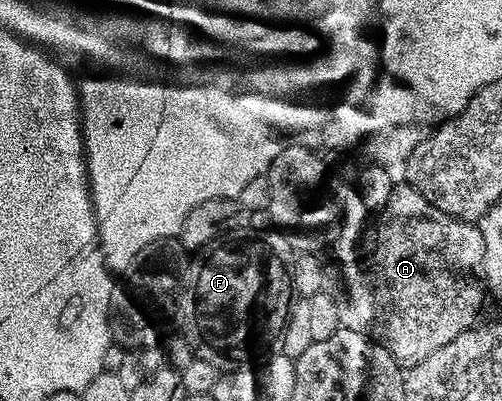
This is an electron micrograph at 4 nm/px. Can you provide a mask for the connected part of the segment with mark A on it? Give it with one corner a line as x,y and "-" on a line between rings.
399,183
392,190
392,198
383,206
378,220
378,241
370,257
357,262
346,262
328,276
328,291
336,302
336,314
340,314
342,327
356,330
369,340
388,350
390,357
403,369
409,370
428,354
448,346
467,328
475,327
478,311
482,308
484,280
480,275
484,262
484,238
477,223
458,220
444,214
424,194
408,183

